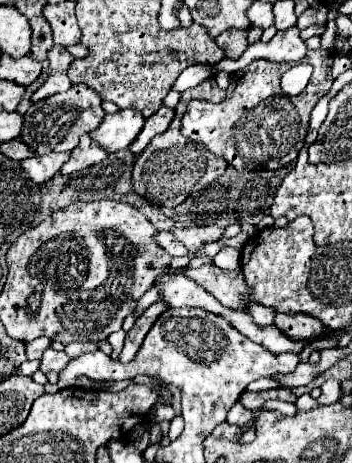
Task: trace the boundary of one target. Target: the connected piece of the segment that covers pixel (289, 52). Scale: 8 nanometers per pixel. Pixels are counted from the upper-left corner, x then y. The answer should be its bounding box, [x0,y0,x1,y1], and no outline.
[203,28,307,72]

